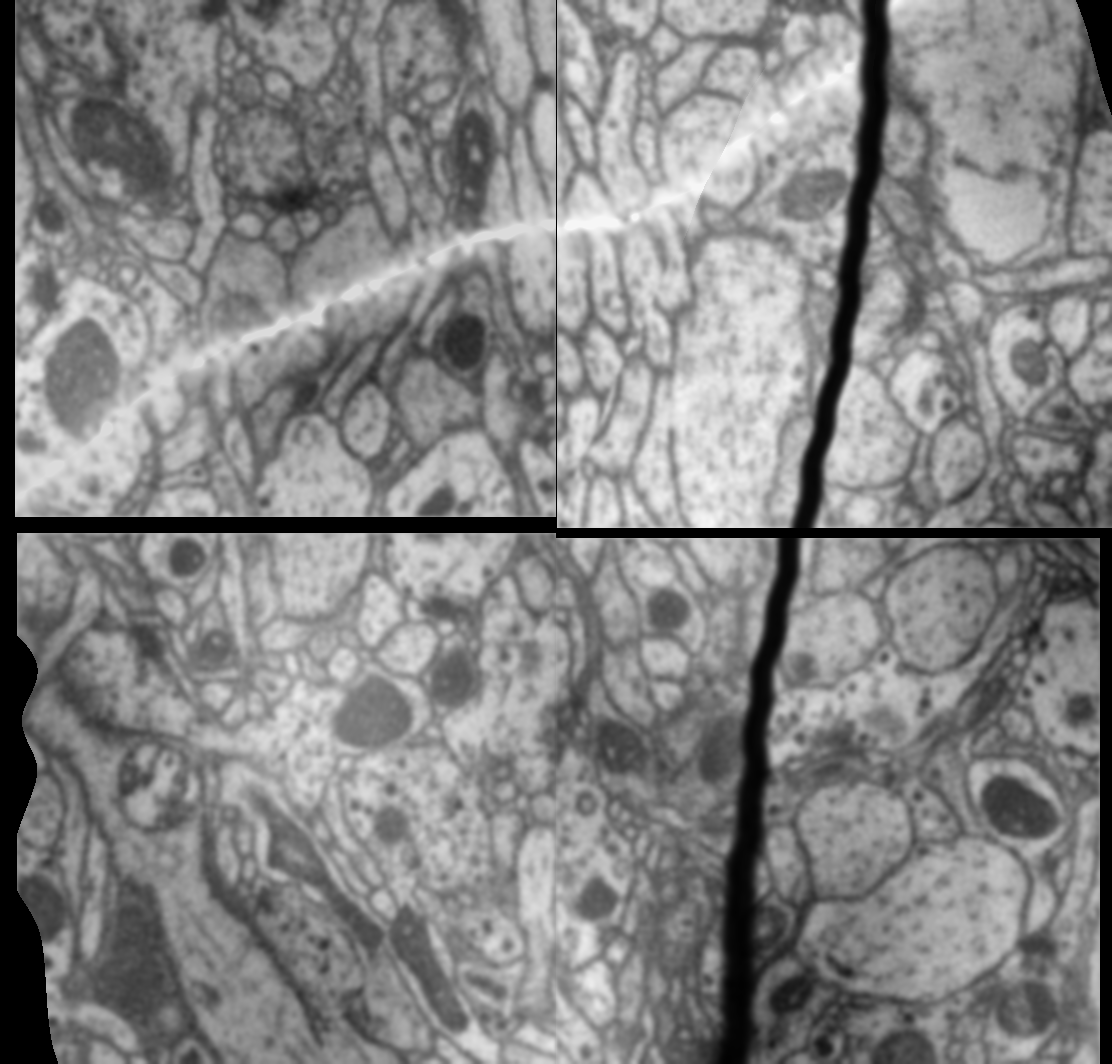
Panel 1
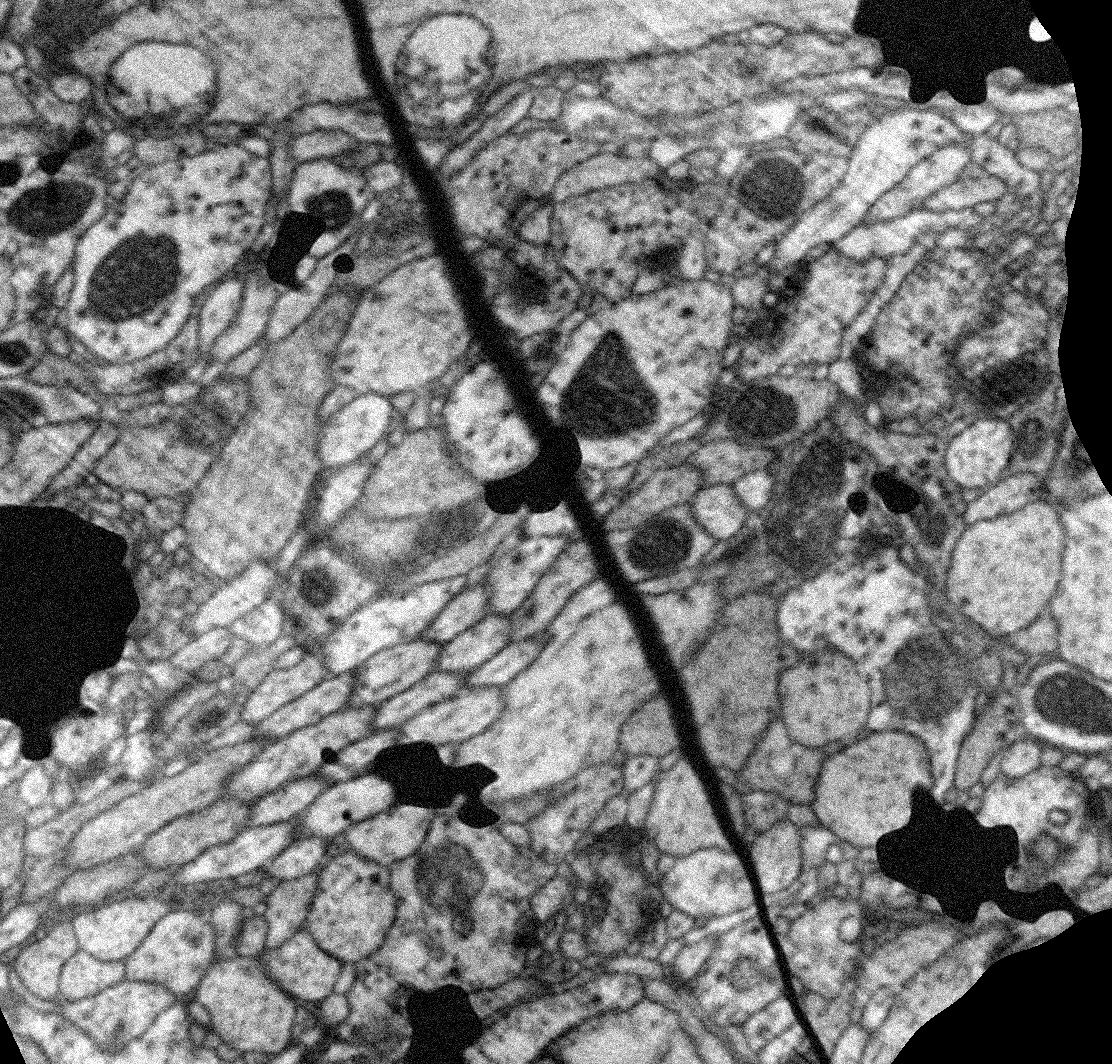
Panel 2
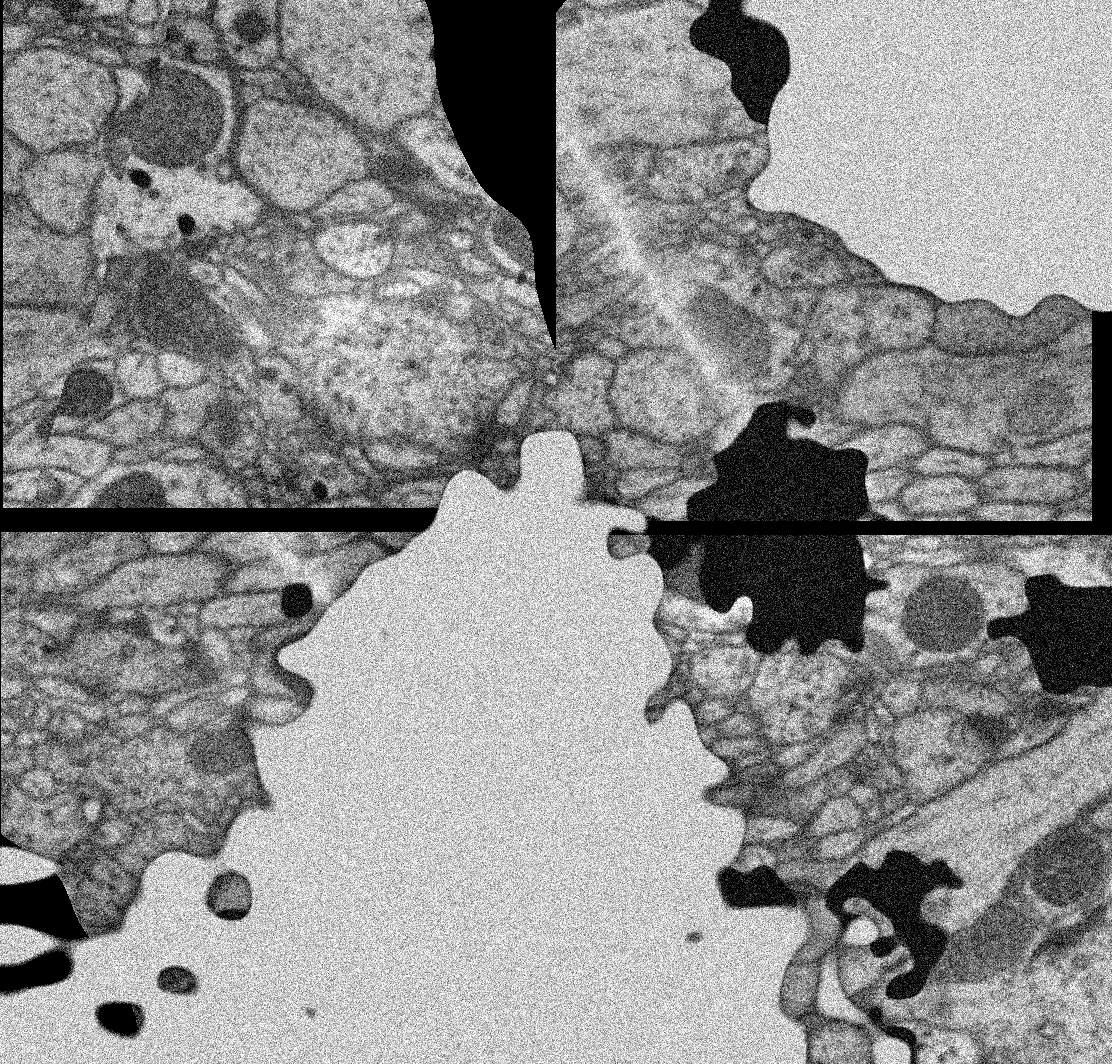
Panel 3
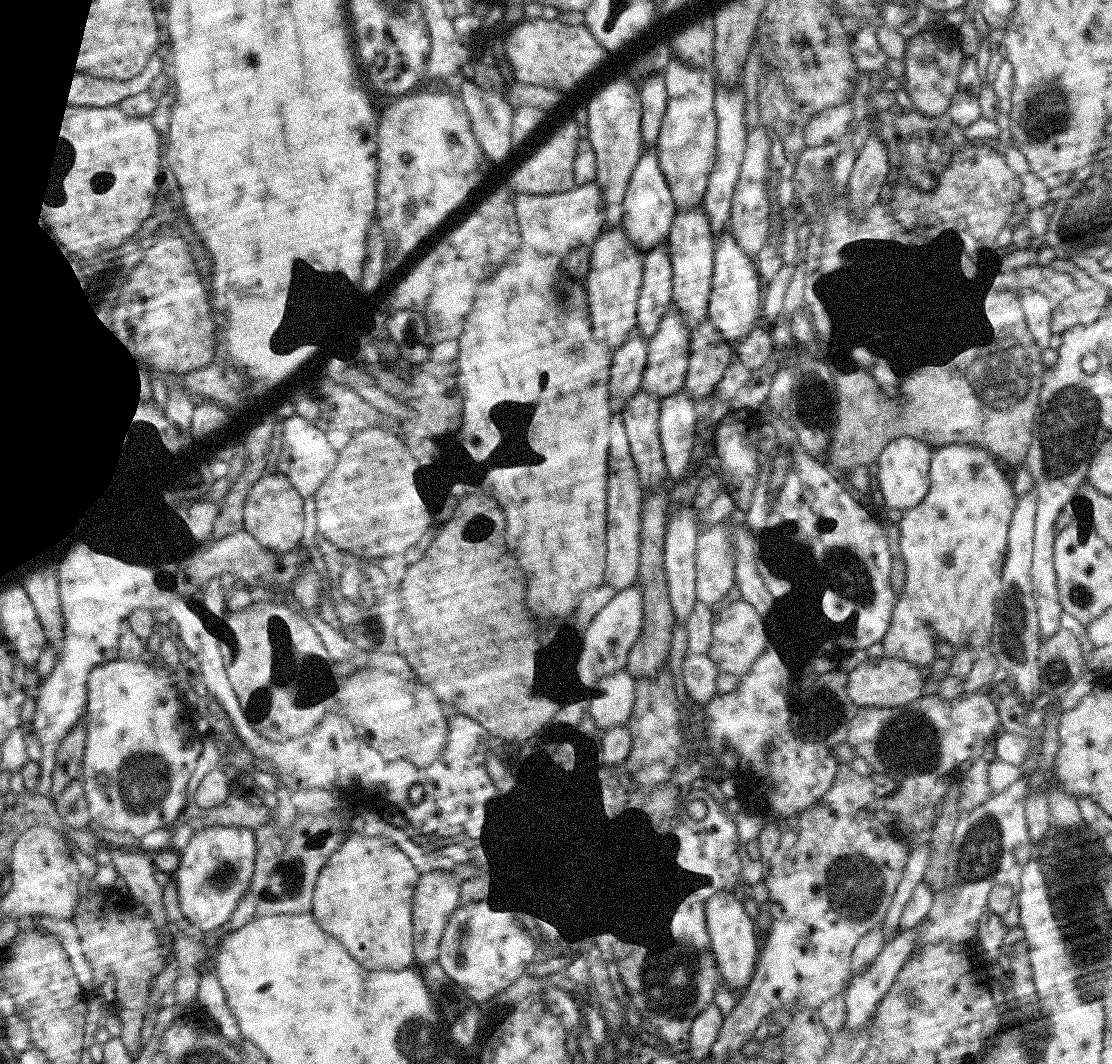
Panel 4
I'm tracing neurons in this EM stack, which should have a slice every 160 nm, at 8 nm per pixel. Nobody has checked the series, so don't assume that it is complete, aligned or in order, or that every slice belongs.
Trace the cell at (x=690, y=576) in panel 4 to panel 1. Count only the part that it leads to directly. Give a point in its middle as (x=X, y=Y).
(x=603, y=516)

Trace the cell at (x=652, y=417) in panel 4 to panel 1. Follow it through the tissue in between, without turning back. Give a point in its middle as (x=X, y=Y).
(x=612, y=450)

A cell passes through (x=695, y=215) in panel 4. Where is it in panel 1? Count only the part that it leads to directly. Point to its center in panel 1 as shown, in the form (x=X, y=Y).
(x=565, y=292)

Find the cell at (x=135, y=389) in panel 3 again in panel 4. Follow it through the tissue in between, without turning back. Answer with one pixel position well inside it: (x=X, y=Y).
(x=613, y=705)

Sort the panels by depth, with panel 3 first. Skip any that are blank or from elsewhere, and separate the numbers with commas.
3, 2, 1, 4

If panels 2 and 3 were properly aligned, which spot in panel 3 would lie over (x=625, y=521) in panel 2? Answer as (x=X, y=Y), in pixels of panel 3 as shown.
(x=61, y=437)

